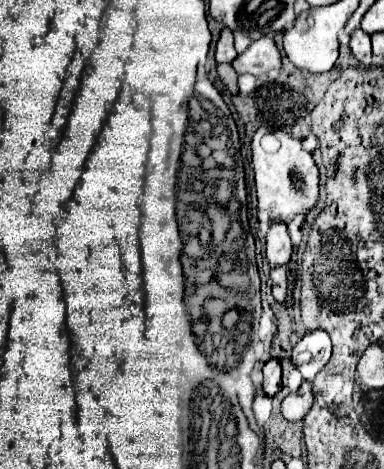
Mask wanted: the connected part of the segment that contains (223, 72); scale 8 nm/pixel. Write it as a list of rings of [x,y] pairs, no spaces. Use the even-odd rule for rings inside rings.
[[[217,64],[217,74],[219,74],[219,78],[223,80],[223,84],[227,86],[227,90],[231,94],[239,92],[239,88],[237,88],[237,72],[233,70],[231,64]]]

